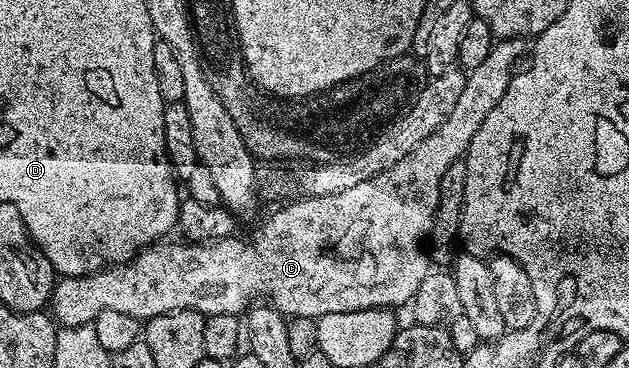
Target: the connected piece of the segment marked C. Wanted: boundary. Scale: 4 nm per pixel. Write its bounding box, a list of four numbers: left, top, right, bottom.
[49,39,522,328]

